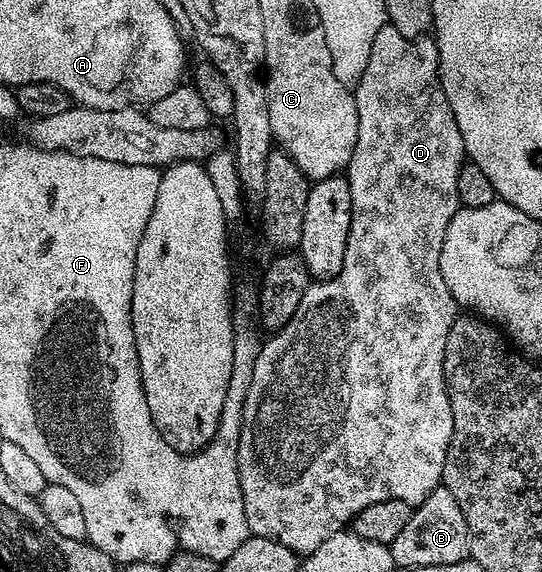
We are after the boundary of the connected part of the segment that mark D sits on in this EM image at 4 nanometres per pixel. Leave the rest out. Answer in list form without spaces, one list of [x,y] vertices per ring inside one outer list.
[[[391,26],[384,27],[380,34],[372,42],[372,54],[368,58],[368,66],[364,66],[364,74],[360,74],[360,82],[353,85],[354,101],[356,102],[356,114],[358,115],[358,133],[356,134],[356,150],[352,150],[350,165],[345,168],[344,175],[348,186],[352,190],[352,222],[348,230],[348,250],[344,250],[344,266],[340,266],[340,274],[336,274],[330,280],[319,280],[311,283],[308,290],[304,290],[304,298],[300,298],[300,306],[296,306],[296,314],[288,318],[288,322],[276,333],[273,333],[262,345],[260,354],[254,363],[252,370],[252,386],[248,386],[248,398],[244,398],[244,426],[240,430],[240,450],[238,451],[238,473],[240,474],[240,490],[244,494],[244,518],[248,518],[251,536],[268,538],[272,542],[280,542],[280,546],[288,546],[288,550],[299,554],[315,552],[320,542],[328,542],[337,532],[343,531],[354,519],[360,510],[373,506],[376,502],[388,502],[389,500],[403,500],[412,506],[424,502],[428,494],[432,494],[434,488],[442,482],[444,470],[444,458],[448,454],[448,446],[452,438],[452,406],[446,393],[446,375],[444,374],[444,346],[448,342],[448,330],[452,330],[452,322],[459,315],[458,304],[452,298],[447,284],[444,283],[444,274],[440,274],[440,250],[444,246],[444,234],[448,230],[448,222],[458,213],[459,203],[456,194],[456,178],[460,178],[462,165],[467,163],[468,157],[464,138],[460,134],[460,126],[456,126],[456,118],[452,114],[452,106],[448,106],[448,98],[444,98],[442,83],[438,77],[438,45],[429,35],[420,35],[415,38],[405,37],[399,30]]]

